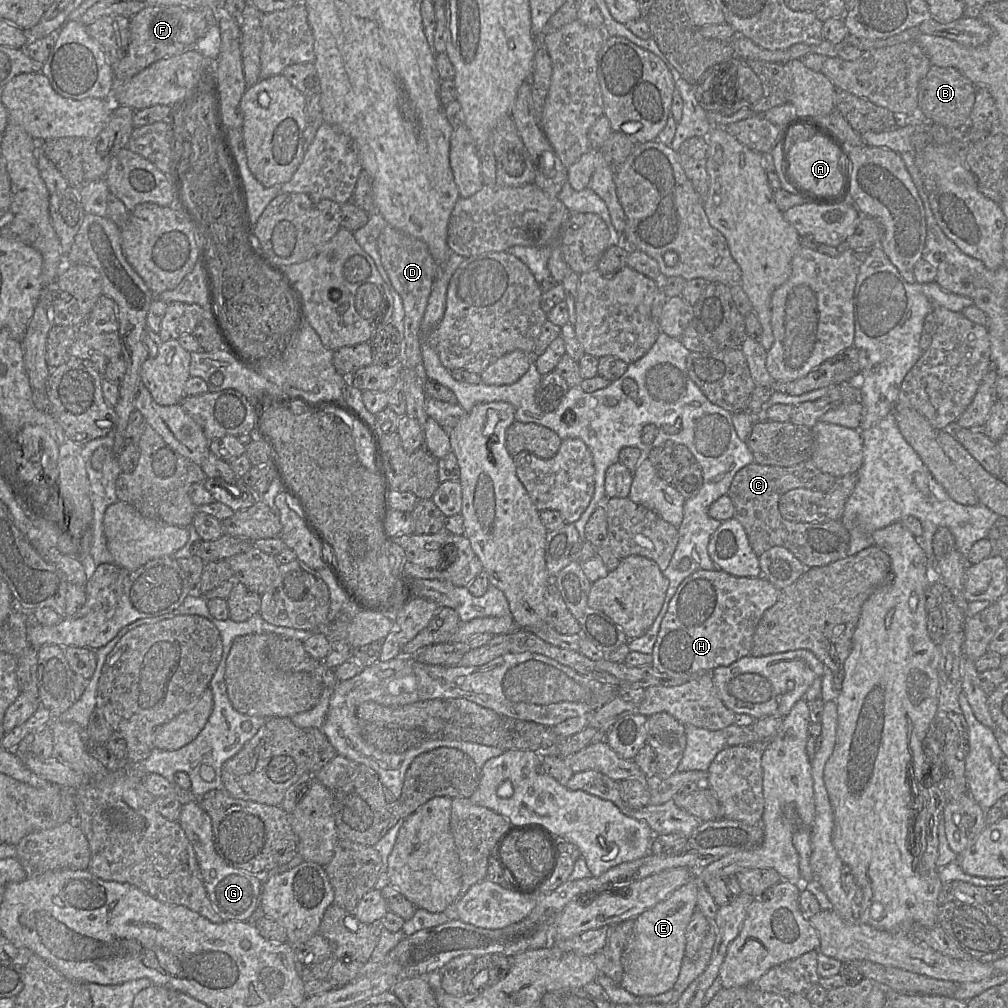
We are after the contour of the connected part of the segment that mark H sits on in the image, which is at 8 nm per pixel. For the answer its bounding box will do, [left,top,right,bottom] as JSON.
[652,570,780,675]

